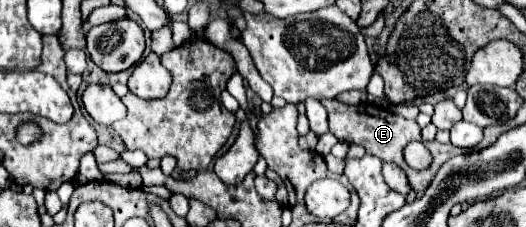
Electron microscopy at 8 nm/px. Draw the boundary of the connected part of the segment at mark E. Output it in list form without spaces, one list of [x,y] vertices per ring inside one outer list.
[[[324,98],[324,100],[320,100],[320,102],[324,104],[324,108],[326,108],[328,114],[330,114],[330,132],[332,132],[340,142],[360,144],[360,146],[366,148],[368,154],[380,158],[382,162],[398,164],[398,166],[406,172],[410,186],[412,190],[416,190],[416,192],[424,192],[424,190],[428,188],[428,184],[432,182],[432,178],[434,178],[434,174],[438,172],[438,168],[442,166],[442,162],[446,162],[448,158],[452,158],[452,156],[456,156],[456,154],[464,154],[464,150],[458,150],[458,148],[452,146],[452,144],[428,142],[428,150],[430,150],[432,156],[434,156],[434,164],[432,164],[432,168],[428,168],[428,170],[416,172],[416,170],[412,170],[412,168],[404,162],[404,158],[402,158],[402,150],[404,150],[404,146],[406,146],[408,142],[412,142],[412,140],[422,140],[422,136],[420,136],[420,126],[418,126],[416,120],[406,120],[406,118],[402,118],[402,116],[390,114],[388,110],[384,110],[384,108],[376,106],[376,104],[368,104],[368,102],[358,104],[358,106],[342,104],[342,102],[338,102],[336,98],[334,98],[334,100]]]

